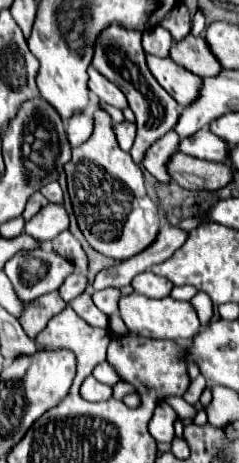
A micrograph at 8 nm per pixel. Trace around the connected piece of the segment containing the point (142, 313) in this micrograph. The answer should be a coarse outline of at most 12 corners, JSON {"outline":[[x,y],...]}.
{"outline":[[129,294],[119,312],[129,332],[189,340],[201,322],[189,302]]}

